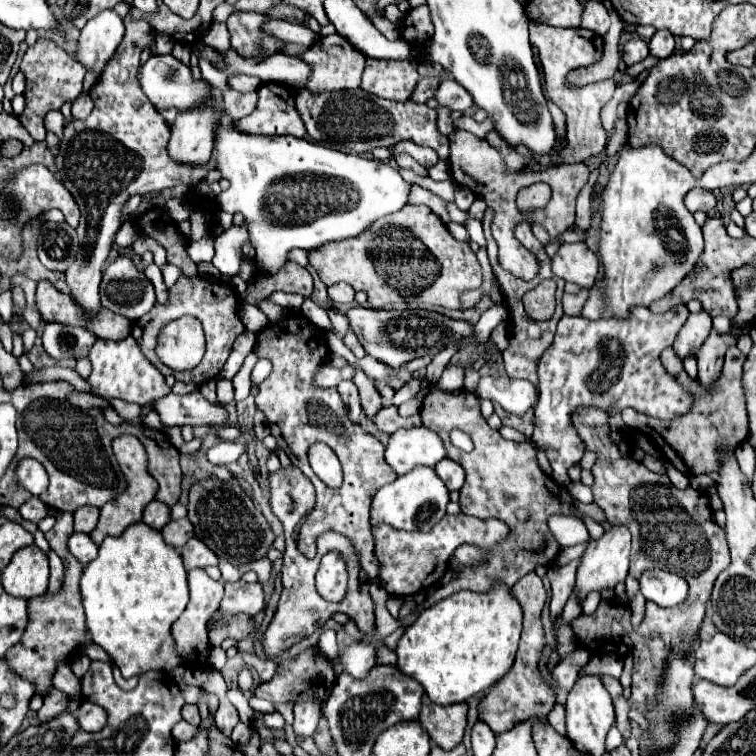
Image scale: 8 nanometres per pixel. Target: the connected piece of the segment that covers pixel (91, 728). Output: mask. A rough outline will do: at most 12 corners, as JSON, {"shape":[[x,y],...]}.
{"shape":[[81,702],[75,718],[85,732],[105,726],[105,710]]}

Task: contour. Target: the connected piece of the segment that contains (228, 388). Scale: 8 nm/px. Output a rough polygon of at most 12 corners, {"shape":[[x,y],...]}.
{"shape":[[231,380],[217,382],[217,400],[225,406],[233,402]]}

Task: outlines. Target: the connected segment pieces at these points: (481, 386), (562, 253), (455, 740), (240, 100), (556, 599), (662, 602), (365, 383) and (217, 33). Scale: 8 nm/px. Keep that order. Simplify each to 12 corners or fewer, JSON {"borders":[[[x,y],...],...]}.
{"borders":[[[481,376],[479,400],[525,414],[539,394],[533,384],[507,376]],[[585,242],[561,244],[555,276],[593,286],[599,258]],[[425,696],[419,722],[439,748],[463,740],[467,704],[437,706]],[[225,88],[225,114],[233,120],[249,116],[257,92],[241,94]],[[580,559],[557,570],[547,578],[553,588],[551,618],[563,610],[573,586]],[[645,570],[641,594],[659,606],[687,598],[687,582],[667,570]],[[363,370],[353,376],[361,408],[369,418],[381,410],[383,398]],[[213,22],[203,40],[215,50],[229,48],[229,30]]]}

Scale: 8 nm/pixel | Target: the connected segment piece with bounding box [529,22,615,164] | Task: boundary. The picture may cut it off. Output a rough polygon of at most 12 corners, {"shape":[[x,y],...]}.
{"shape":[[529,22],[545,96],[567,116],[563,164],[601,154],[599,112],[615,82],[569,88],[571,70],[601,60],[603,40]]}

